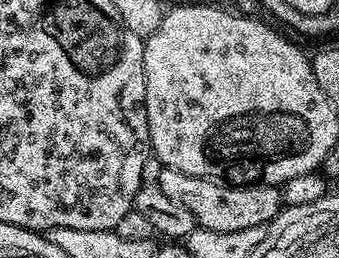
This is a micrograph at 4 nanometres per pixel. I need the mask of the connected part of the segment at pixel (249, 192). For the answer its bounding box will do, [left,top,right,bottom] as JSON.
[154,166,282,233]

